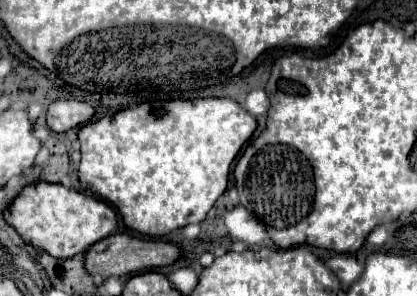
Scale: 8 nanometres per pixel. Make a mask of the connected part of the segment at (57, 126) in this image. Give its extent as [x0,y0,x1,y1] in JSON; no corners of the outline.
[46,100,94,132]

